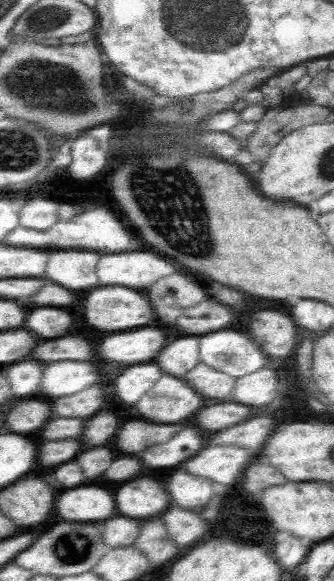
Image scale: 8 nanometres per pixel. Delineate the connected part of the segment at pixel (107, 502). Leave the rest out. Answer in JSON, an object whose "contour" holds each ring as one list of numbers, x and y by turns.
{"contour":[[83,484,82,486,66,489,55,500,55,512,59,518,67,522,85,523,97,522,97,518,109,518,115,513,113,494,99,486]]}

